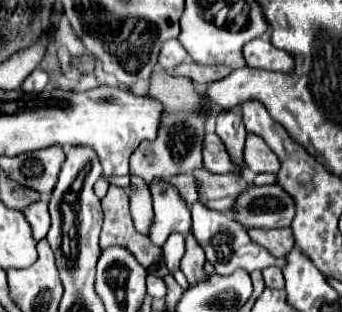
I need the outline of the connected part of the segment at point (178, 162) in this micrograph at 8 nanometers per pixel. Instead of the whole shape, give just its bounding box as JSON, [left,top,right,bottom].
[130,71,206,183]

